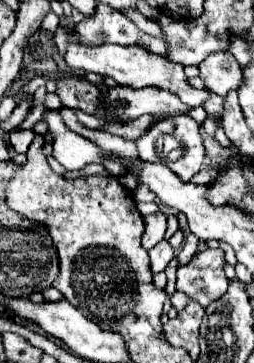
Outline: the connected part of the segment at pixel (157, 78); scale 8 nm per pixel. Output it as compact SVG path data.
M61 17L59 19L59 27L63 27L67 33L69 33L69 49L65 53L65 61L69 67L79 67L79 69L85 69L85 71L91 71L91 73L99 73L99 75L105 75L105 77L111 77L115 79L119 85L127 85L131 89L141 89L141 87L159 87L159 89L167 89L171 93L175 93L185 105L189 107L201 107L205 103L205 99L209 97L209 89L193 89L189 83L187 83L187 77L183 73L183 65L179 63L171 63L167 61L163 55L155 55L155 53L149 53L147 49L141 49L141 47L121 47L121 45L101 45L101 47L87 47L87 45L81 45L77 39L75 39L75 29L69 27L67 19Z

